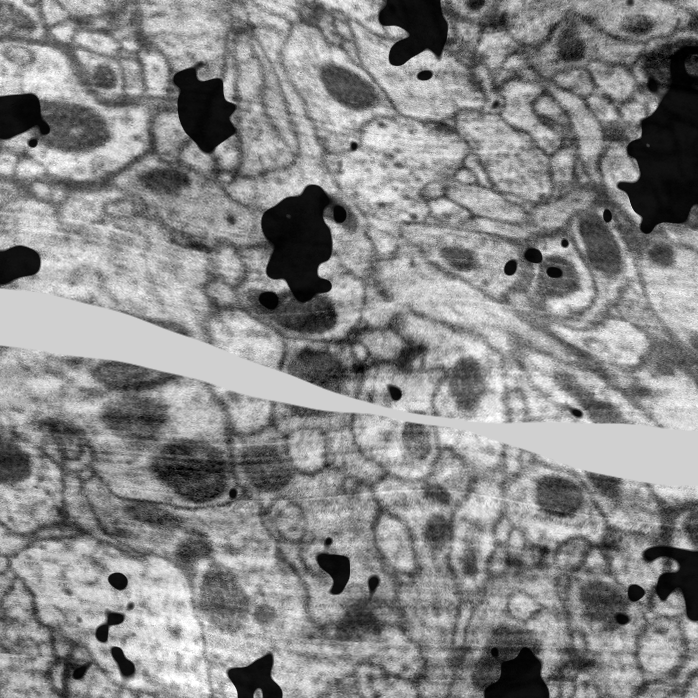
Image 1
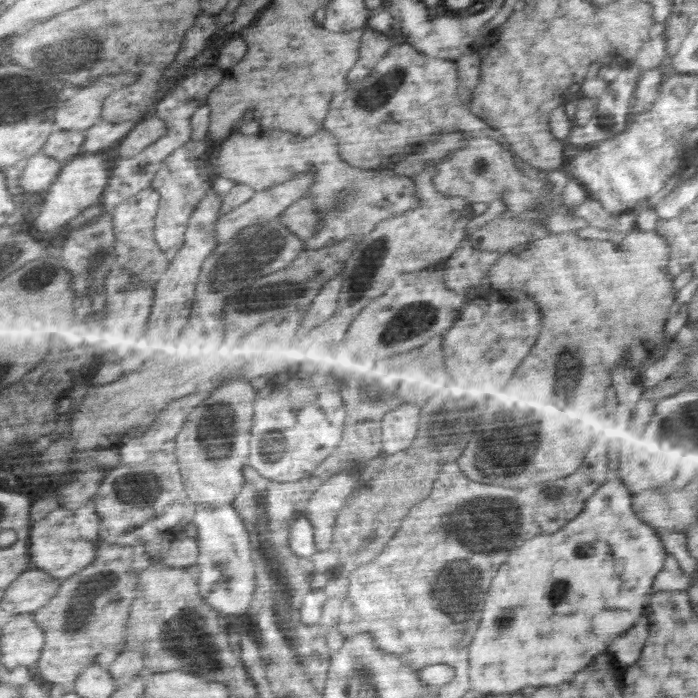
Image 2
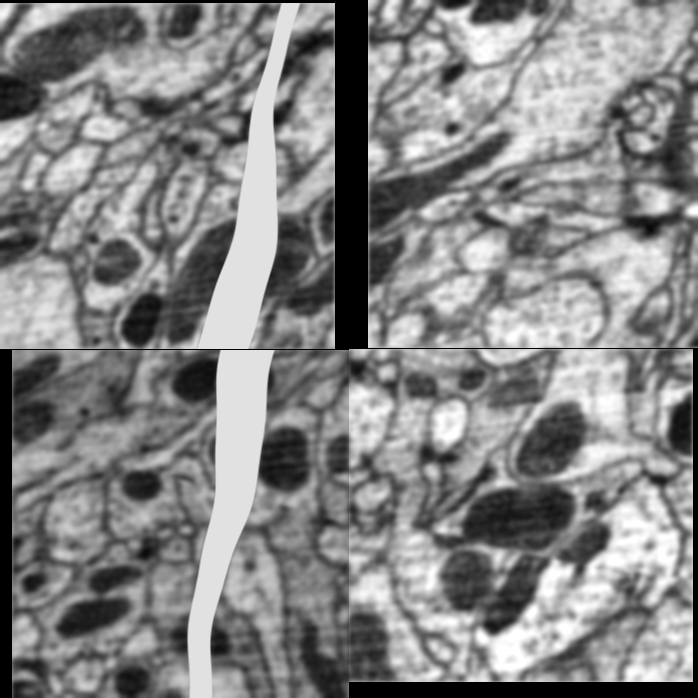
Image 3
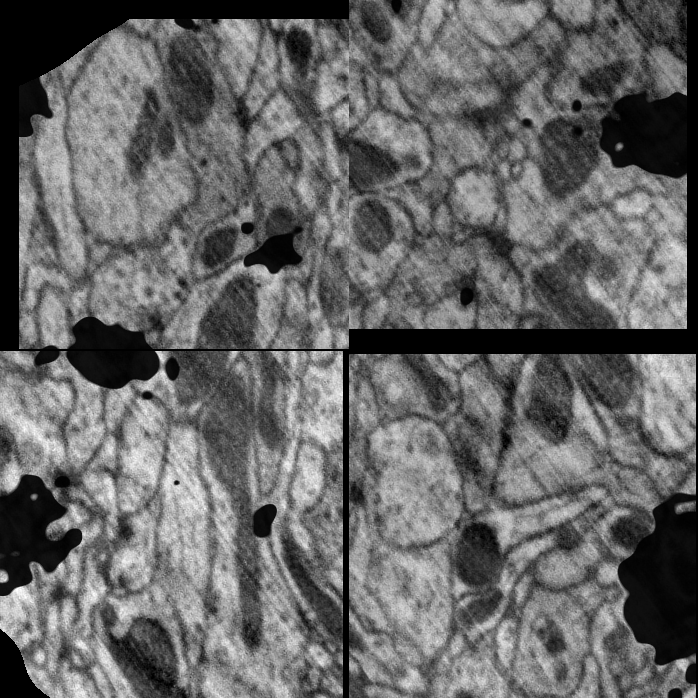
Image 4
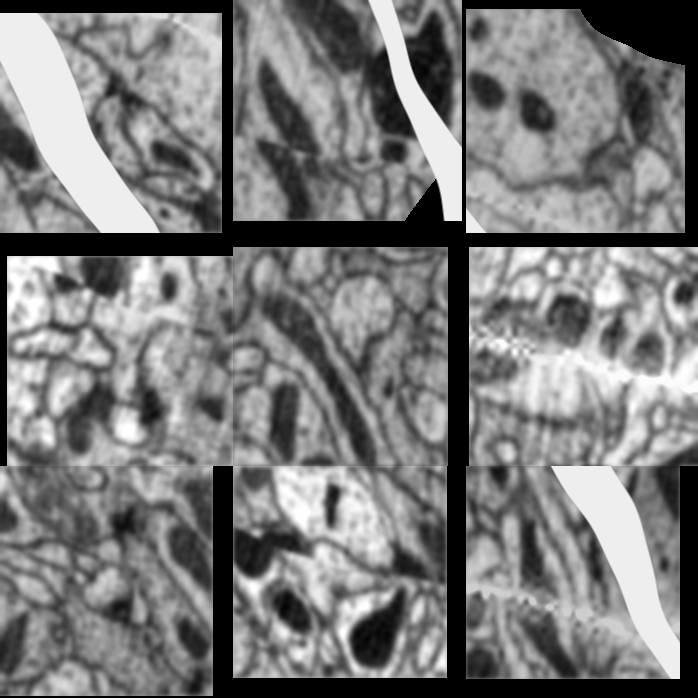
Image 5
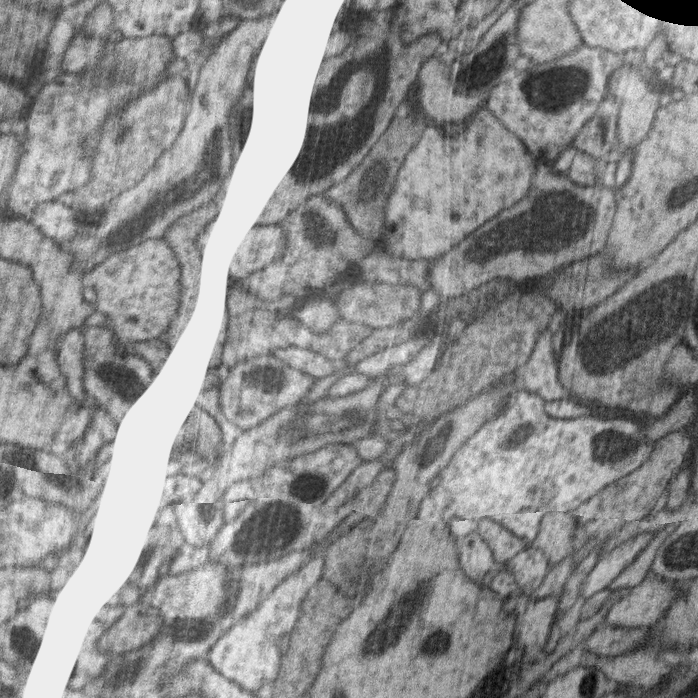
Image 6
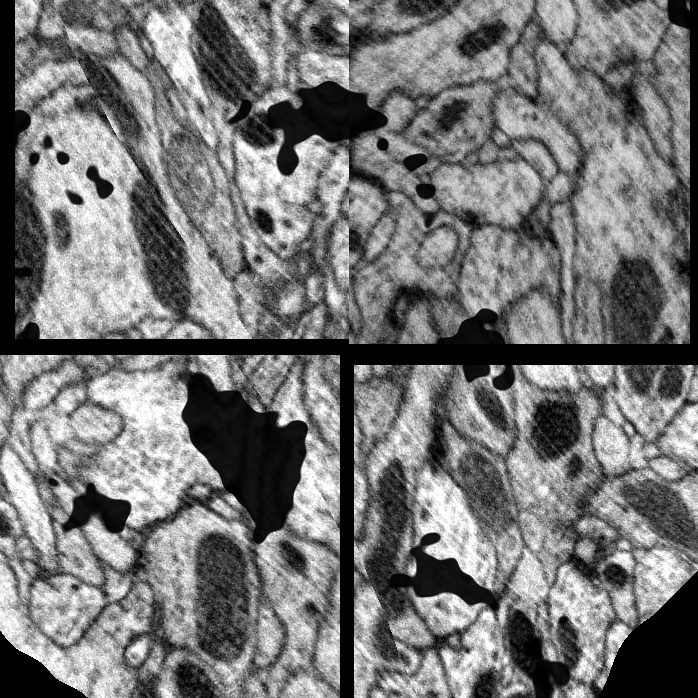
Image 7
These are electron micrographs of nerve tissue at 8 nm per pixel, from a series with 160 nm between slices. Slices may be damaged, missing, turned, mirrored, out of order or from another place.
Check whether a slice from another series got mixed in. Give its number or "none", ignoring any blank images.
none

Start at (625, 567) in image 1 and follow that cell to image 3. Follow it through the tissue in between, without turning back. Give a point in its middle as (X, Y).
(74, 531)

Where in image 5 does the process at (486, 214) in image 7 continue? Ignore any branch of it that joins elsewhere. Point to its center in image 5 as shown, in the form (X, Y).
(363, 306)

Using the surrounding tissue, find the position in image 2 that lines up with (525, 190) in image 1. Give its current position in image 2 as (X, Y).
(171, 220)

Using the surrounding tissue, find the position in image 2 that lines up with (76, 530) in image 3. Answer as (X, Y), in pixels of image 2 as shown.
(86, 532)

